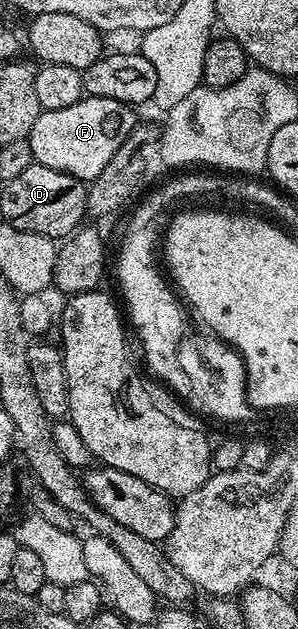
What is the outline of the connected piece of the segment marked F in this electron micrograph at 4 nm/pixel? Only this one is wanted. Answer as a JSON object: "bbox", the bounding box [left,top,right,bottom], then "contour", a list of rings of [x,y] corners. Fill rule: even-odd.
{"bbox":[28,96,138,183],"contour":[[[84,96],[79,103],[59,111],[42,111],[28,135],[28,143],[36,164],[46,165],[76,177],[78,181],[92,183],[111,163],[127,138],[138,128],[134,106],[115,99]]]}

